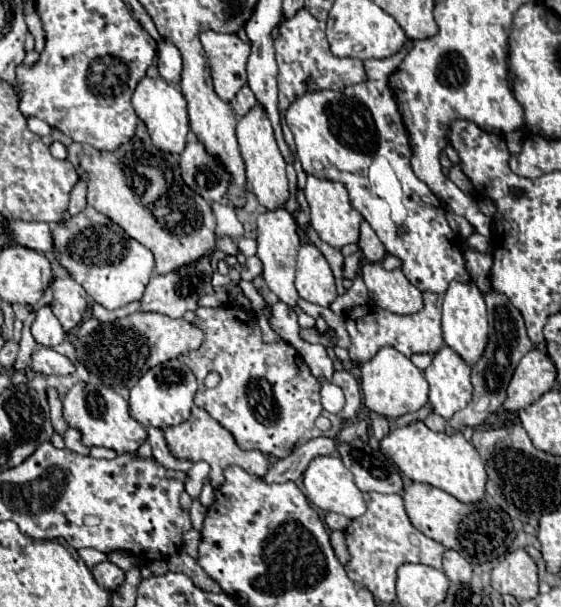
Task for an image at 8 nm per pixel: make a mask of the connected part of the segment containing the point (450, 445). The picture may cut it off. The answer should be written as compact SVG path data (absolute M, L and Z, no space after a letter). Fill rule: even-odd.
M411 422L403 428L391 430L385 438L379 440L383 452L399 466L401 474L413 482L425 482L437 486L461 502L477 502L485 496L485 464L471 442L463 438L459 430L453 434L433 432L423 422Z

